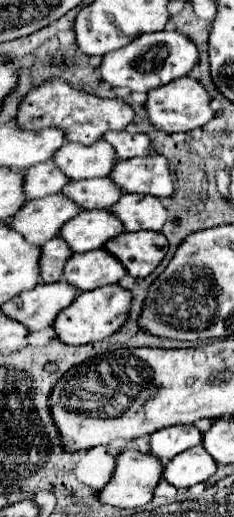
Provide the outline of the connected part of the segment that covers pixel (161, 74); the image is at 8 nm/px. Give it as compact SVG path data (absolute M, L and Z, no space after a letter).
M155 32L135 38L121 50L109 52L103 56L99 72L101 78L113 88L127 88L131 92L149 92L161 84L167 84L175 78L185 76L197 64L195 44L179 32Z

